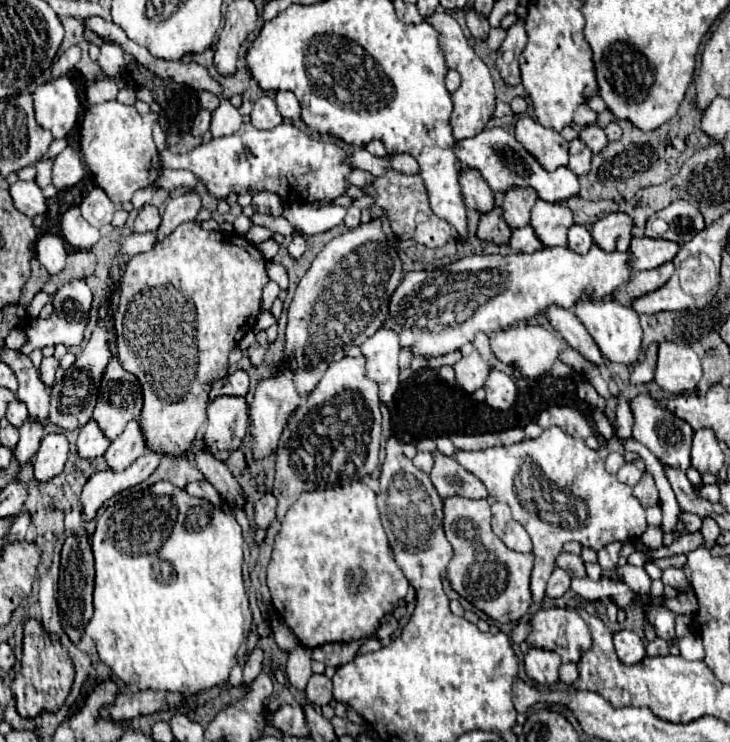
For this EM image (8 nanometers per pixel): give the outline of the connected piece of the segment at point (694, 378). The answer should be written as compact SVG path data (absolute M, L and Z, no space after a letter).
M662 341L658 345L658 365L654 381L668 393L692 391L702 377L702 365L690 345Z

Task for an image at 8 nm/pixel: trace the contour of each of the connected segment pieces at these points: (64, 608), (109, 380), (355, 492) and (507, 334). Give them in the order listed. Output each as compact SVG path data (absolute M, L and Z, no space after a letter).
M86 533L70 535L62 547L62 567L60 567L60 593L58 593L58 607L60 607L60 621L70 637L72 643L78 643L84 627L92 617L92 591L94 591L94 557L90 537Z
M118 359L110 361L110 369L106 369L106 377L102 379L102 393L98 393L98 405L94 407L94 419L106 437L116 439L128 421L138 419L142 403L140 381L124 371Z
M352 481L340 489L302 493L288 509L278 531L268 565L268 589L276 613L308 649L326 643L350 643L374 637L382 617L392 613L408 591L408 579L396 565L388 545L374 491L360 481Z
M514 325L498 333L490 333L490 349L492 353L510 367L516 367L524 377L540 377L550 371L552 363L558 359L558 353L564 349L562 339L558 339L552 331L546 331L538 325Z

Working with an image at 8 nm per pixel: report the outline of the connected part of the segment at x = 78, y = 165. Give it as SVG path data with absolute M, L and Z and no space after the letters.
M66 147L52 165L52 185L62 191L66 187L76 185L84 177L84 163L80 151L74 147Z

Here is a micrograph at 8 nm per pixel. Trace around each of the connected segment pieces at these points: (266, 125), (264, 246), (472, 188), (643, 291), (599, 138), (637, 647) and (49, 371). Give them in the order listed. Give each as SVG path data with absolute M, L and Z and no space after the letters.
M262 95L254 103L254 109L252 109L250 117L252 117L252 125L258 127L258 129L272 129L272 127L276 127L284 121L276 103L274 103L274 99L268 97L268 95Z
M270 237L270 239L266 239L264 243L260 243L256 249L264 255L264 259L266 259L266 261L270 261L270 259L274 259L274 257L276 257L276 253L278 253L280 245Z
M462 167L460 175L458 175L458 181L460 181L462 195L464 195L464 201L466 201L468 209L478 209L478 211L486 213L494 207L492 189L484 181L484 177L478 173L478 169Z
M672 263L660 265L658 269L650 269L650 271L636 271L634 277L626 285L626 293L630 299L638 299L638 297L644 297L648 293L654 293L670 279L672 273L674 273Z
M588 125L580 131L580 139L592 149L592 153L600 153L604 151L604 147L608 145L608 139L606 139L606 133L602 127L598 125Z
M620 631L614 635L614 647L618 653L618 659L624 665L634 665L646 657L646 649L642 639L632 631Z
M44 357L40 365L40 377L44 385L54 385L54 373L58 369L58 359L56 357Z

